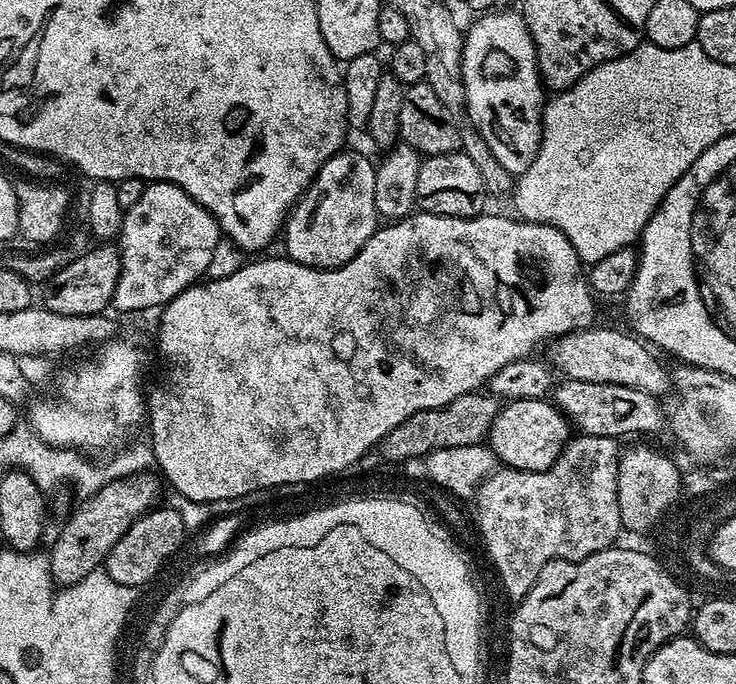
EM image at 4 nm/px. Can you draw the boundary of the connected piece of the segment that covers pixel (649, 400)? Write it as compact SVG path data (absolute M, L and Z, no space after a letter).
M561 379L554 388L554 403L577 433L585 436L615 436L623 438L631 432L665 431L666 416L660 413L657 397L630 386L618 386L606 382L582 382Z

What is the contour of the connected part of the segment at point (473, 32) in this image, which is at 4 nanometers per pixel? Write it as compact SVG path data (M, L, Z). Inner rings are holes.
M492 10L480 14L472 25L467 25L464 32L464 53L462 54L462 74L466 86L466 116L469 116L471 127L486 142L490 154L498 158L502 170L519 178L536 160L540 148L540 135L544 125L544 105L546 89L540 78L540 67L536 61L536 47L523 15L516 12Z

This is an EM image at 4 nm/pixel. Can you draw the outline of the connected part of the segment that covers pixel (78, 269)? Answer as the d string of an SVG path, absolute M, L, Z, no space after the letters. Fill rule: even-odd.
M104 242L61 266L46 281L43 307L66 316L98 316L112 302L120 273L120 250L115 243Z

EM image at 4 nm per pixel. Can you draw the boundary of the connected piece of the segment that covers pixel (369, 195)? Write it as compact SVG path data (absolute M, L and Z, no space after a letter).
M341 150L332 155L320 167L304 195L293 204L282 229L282 240L284 236L284 244L288 247L287 259L321 270L343 268L359 254L362 246L366 246L368 239L376 233L378 227L378 213L374 206L376 164L373 161L368 161L360 152L348 151Z

